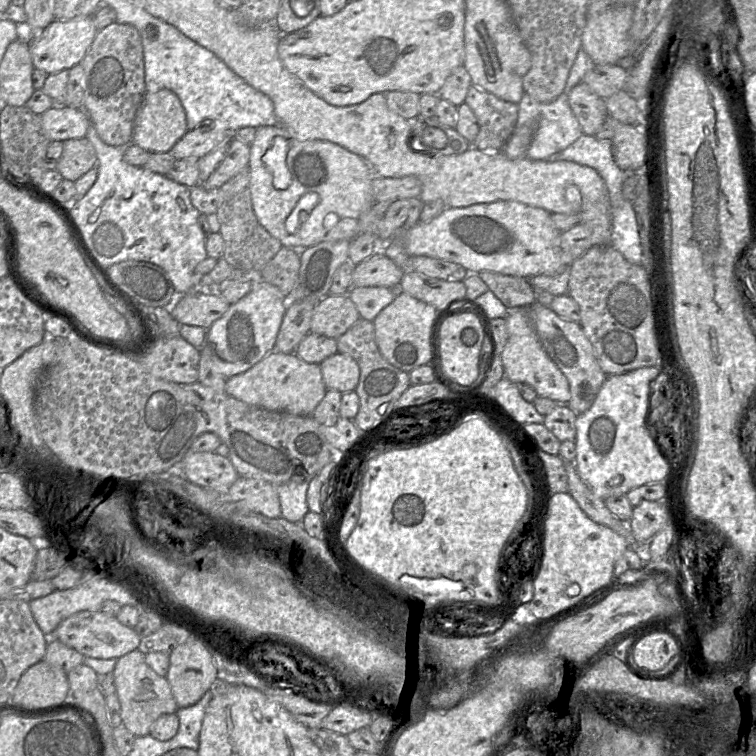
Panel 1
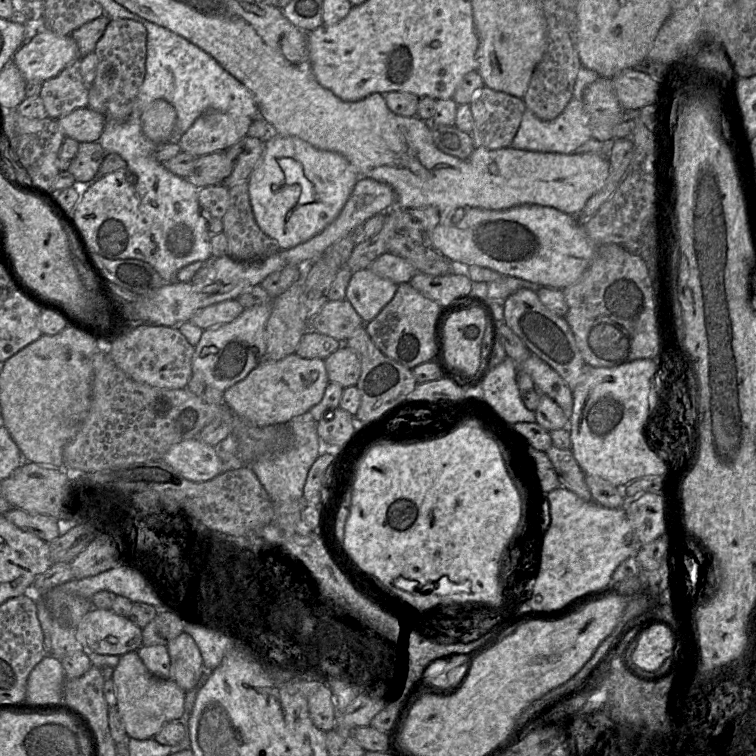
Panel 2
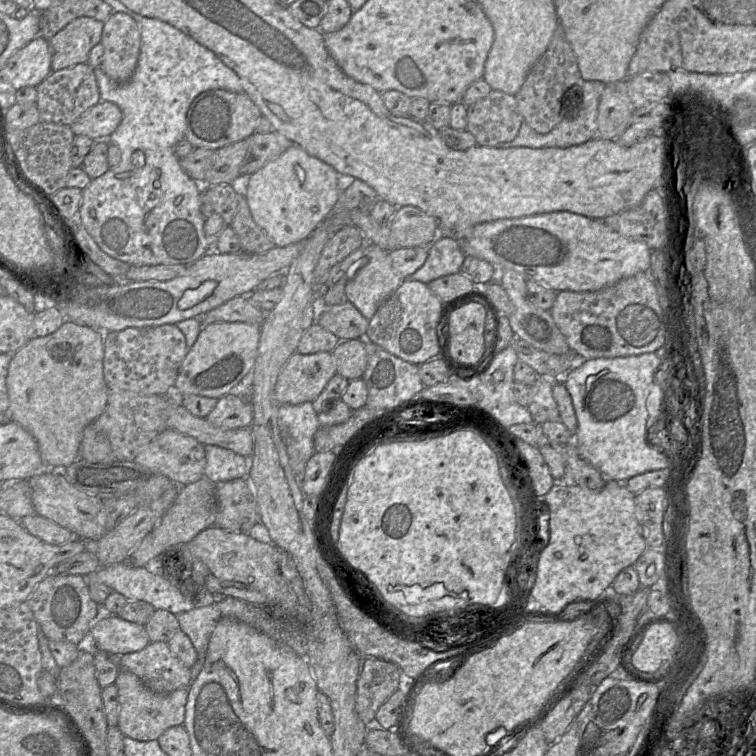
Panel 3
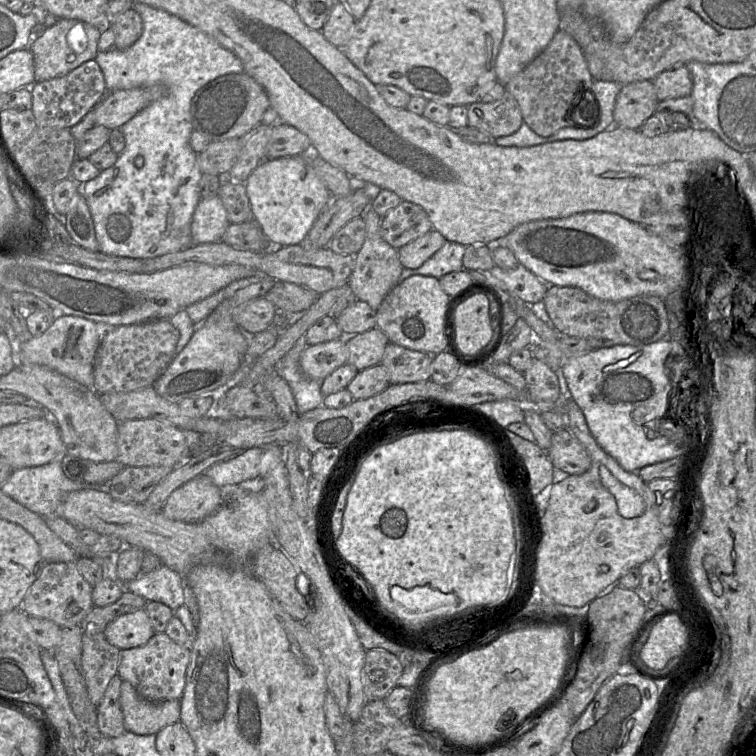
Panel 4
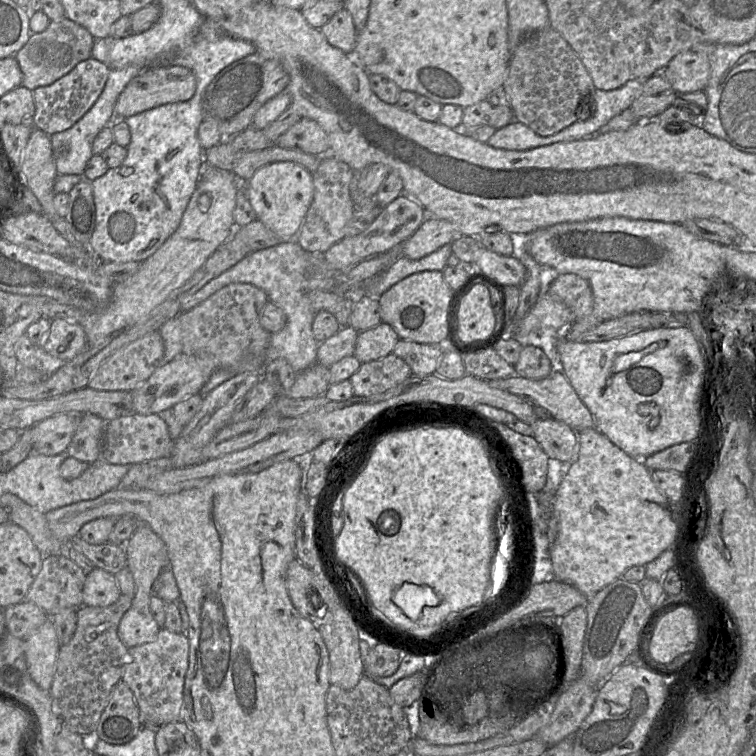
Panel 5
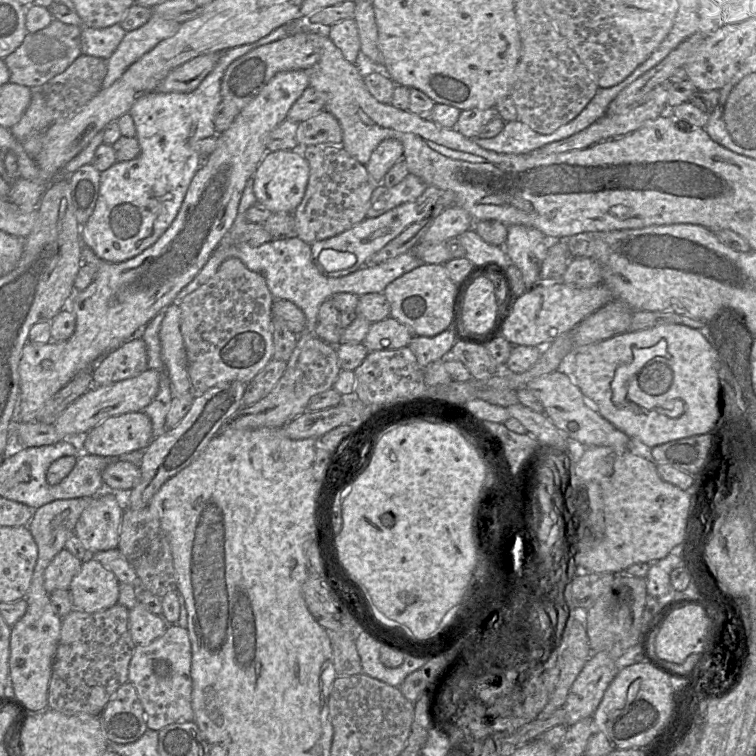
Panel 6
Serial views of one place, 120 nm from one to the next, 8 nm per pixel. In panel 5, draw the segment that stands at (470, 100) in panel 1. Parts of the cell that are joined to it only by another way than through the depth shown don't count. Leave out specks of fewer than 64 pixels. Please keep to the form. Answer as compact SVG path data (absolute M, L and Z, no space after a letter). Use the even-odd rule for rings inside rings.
M483 100L464 108L459 133L466 133L482 125L489 125L500 129L514 120L514 113L510 106L494 106L488 100Z

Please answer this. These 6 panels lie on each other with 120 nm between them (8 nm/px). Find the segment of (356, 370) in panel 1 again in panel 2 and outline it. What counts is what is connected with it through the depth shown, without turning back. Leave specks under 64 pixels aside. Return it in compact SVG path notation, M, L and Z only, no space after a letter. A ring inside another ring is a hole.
M342 345L331 353L324 363L330 382L338 383L343 388L357 384L361 374L361 362L348 346Z

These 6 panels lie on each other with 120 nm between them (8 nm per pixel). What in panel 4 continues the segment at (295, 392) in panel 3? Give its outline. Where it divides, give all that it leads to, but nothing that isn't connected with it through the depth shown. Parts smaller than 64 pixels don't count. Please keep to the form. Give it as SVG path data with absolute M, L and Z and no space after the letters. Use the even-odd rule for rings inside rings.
M346 336L316 345L308 345L301 354L300 368L309 378L322 381L348 363Z

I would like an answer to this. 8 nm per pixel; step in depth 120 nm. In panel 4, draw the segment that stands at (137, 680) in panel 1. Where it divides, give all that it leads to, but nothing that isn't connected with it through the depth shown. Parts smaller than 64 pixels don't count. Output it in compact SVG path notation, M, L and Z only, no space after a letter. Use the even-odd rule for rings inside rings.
M122 681L120 705L127 732L157 734L164 727L180 721L180 699L151 702L141 697L132 684Z

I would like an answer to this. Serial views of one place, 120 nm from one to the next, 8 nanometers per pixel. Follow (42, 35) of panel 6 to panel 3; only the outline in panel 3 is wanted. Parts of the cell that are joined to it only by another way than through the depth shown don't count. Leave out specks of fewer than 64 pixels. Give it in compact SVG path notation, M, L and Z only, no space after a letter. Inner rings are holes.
M83 16L48 39L52 54L51 71L87 63L91 49L101 40L103 26L104 22Z

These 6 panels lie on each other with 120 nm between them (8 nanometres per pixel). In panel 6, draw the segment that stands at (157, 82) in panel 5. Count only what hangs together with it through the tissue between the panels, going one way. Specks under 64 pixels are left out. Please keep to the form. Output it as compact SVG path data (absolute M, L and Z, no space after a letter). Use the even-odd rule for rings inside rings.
M222 52L198 56L173 69L154 91L161 93L190 93L214 69Z

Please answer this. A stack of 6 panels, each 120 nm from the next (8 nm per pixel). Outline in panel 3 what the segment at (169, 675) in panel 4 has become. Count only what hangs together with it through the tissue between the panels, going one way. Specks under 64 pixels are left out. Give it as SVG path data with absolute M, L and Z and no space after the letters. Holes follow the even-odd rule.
M151 642L141 651L123 654L120 669L128 669L158 694L169 694L191 684L191 669L172 654L167 642Z

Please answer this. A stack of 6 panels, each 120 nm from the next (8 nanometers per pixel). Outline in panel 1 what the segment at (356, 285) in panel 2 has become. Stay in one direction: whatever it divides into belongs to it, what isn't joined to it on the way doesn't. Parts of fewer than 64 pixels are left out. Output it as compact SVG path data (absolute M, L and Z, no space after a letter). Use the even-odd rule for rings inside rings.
M369 286L351 287L348 296L355 304L361 318L373 321L378 313L396 297L396 289Z

